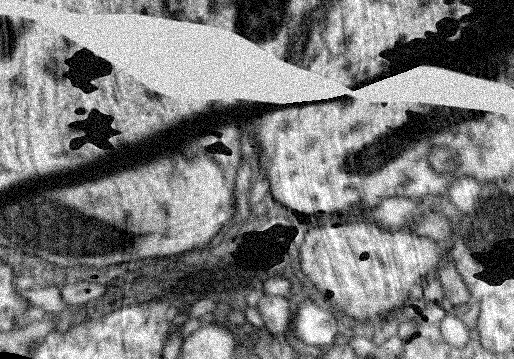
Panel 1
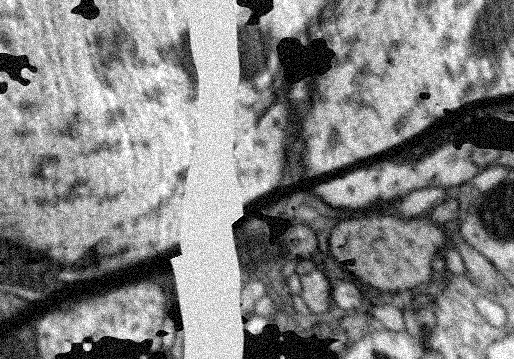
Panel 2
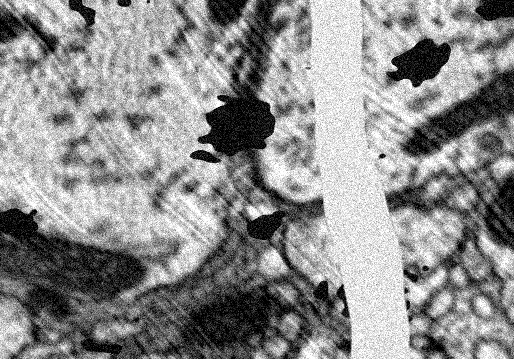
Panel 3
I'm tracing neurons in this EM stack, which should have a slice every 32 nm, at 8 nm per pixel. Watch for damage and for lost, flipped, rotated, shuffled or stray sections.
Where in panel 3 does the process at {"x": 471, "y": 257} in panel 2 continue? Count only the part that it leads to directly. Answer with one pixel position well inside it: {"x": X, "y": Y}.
{"x": 479, "y": 268}

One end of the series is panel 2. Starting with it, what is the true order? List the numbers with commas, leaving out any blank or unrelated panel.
2, 1, 3

